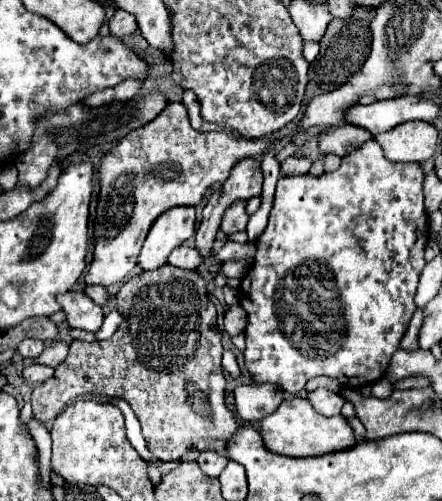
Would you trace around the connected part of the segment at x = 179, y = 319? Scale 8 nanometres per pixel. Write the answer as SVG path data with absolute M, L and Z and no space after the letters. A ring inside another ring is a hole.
M162 265L156 271L142 271L128 279L114 295L116 309L122 313L122 323L116 333L106 341L70 343L68 357L56 367L54 377L42 383L32 393L34 417L42 423L54 421L54 417L72 401L86 395L122 397L134 409L146 447L162 461L178 461L186 451L218 451L224 453L224 441L236 431L236 419L224 405L226 379L222 373L222 333L218 329L218 313L208 299L204 277L196 269L180 269L174 265Z

